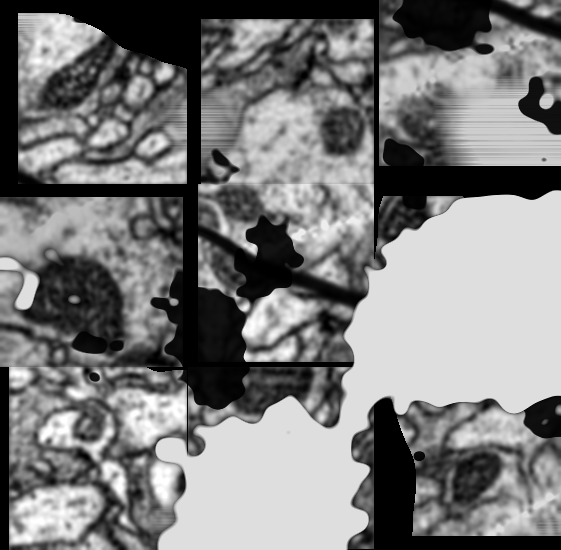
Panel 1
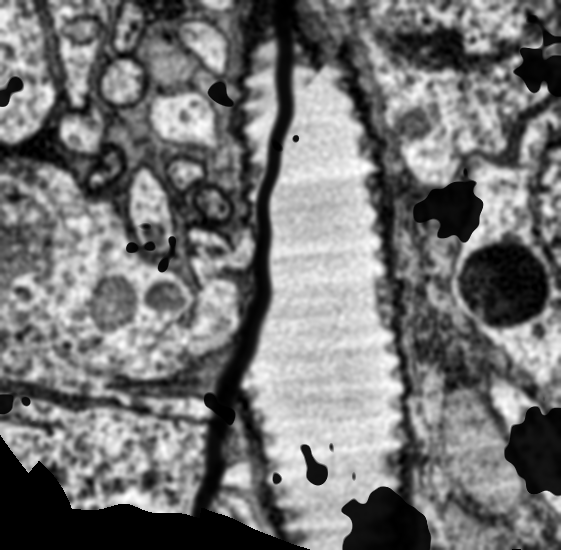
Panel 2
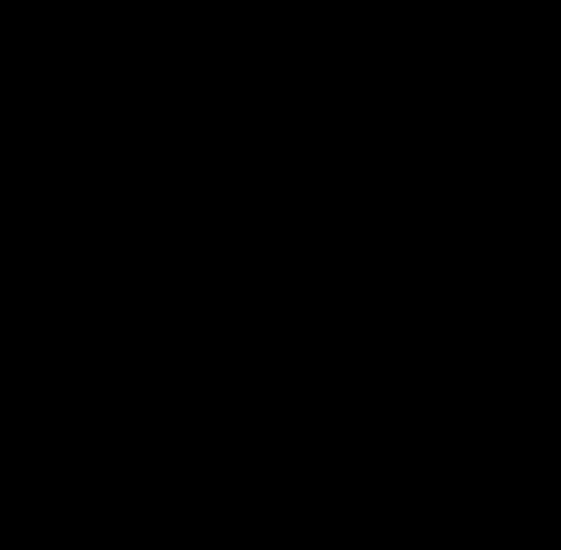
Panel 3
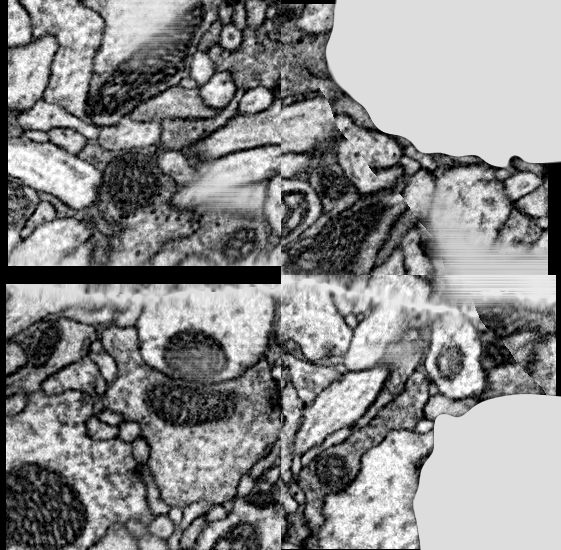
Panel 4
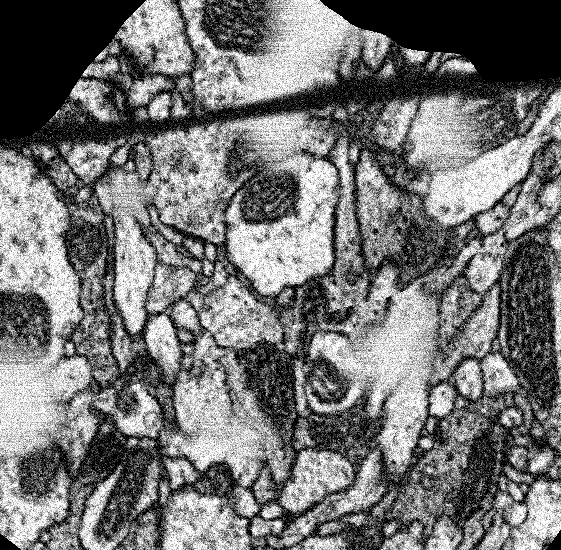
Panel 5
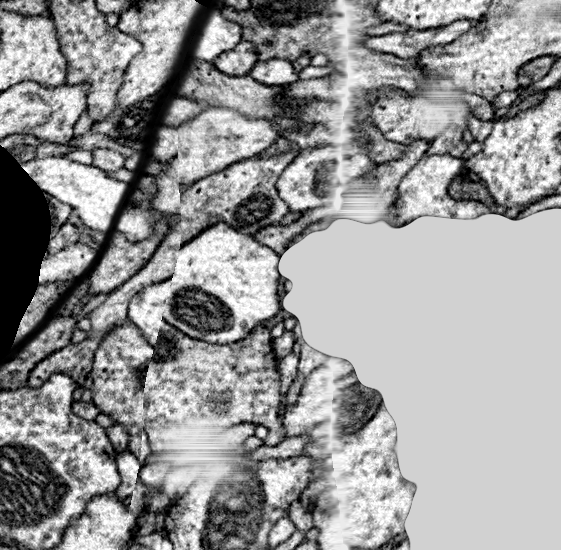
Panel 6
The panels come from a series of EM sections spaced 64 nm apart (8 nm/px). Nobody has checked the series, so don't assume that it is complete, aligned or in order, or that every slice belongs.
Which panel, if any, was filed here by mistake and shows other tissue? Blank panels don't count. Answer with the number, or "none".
2

